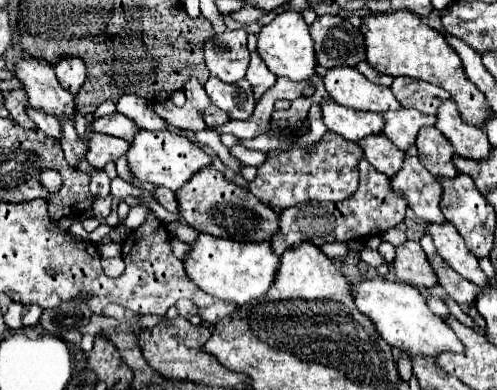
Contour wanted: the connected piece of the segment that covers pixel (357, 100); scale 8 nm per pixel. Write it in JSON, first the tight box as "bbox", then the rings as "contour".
{"bbox":[324,66,402,112],"contour":[[[336,66],[326,72],[324,86],[330,94],[330,98],[346,108],[354,110],[370,110],[370,112],[388,112],[402,108],[392,90],[386,86],[376,86],[368,82],[356,68],[348,66]]]}

